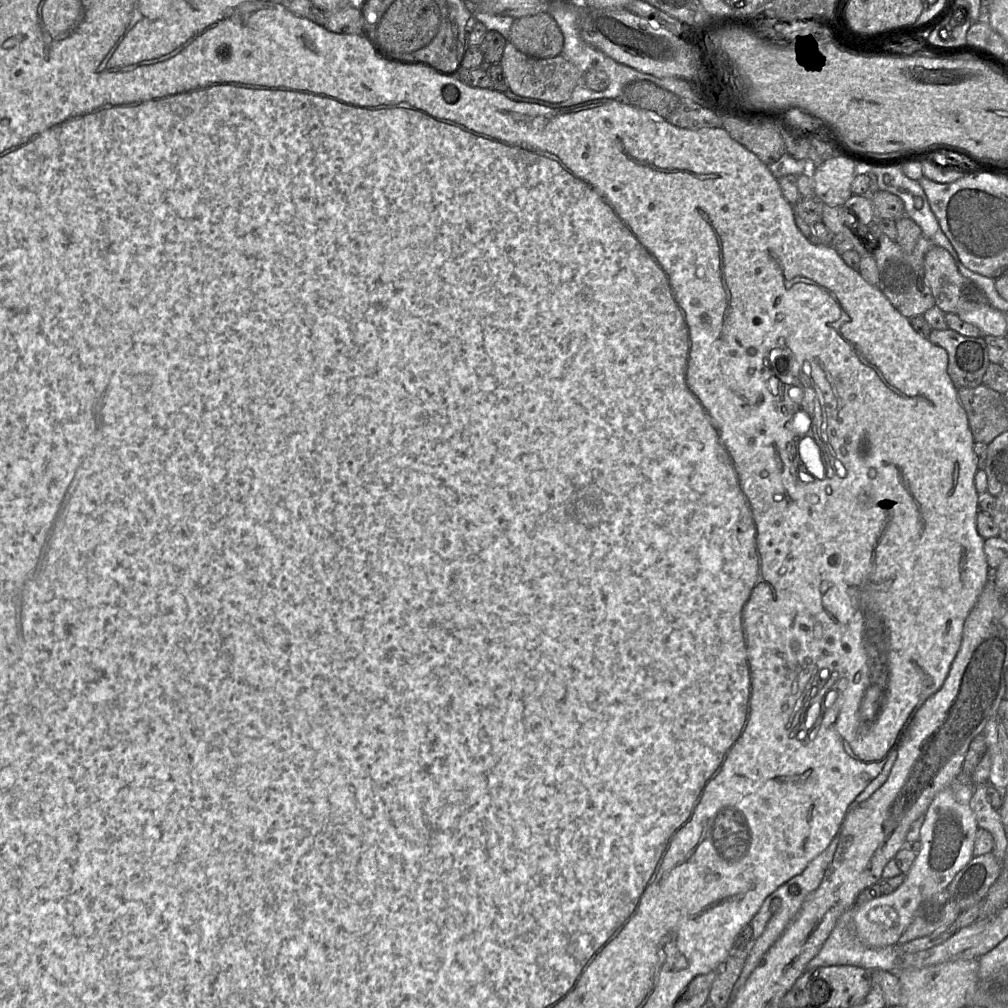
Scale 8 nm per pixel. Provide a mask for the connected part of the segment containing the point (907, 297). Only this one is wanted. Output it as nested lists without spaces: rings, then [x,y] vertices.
[[[875,219],[872,237],[877,242],[877,246],[873,250],[873,257],[879,271],[878,288],[906,318],[922,316],[935,306],[932,292],[924,278],[924,258],[934,244],[922,235],[914,250],[911,253],[906,253],[895,241],[881,232],[877,225],[877,219]]]

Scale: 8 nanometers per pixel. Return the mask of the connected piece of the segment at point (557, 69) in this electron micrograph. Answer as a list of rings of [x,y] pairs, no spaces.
[[[509,41],[504,48],[500,65],[509,89],[513,93],[550,103],[564,102],[569,99],[580,79],[578,69],[563,55],[560,54],[553,58],[533,58],[520,52]]]

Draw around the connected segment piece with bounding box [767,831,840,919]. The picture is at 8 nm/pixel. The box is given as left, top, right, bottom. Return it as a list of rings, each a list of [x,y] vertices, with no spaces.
[[[840,831],[835,835],[829,846],[815,857],[802,873],[792,877],[767,896],[767,899],[772,898],[772,915],[774,914],[773,899],[779,898],[781,901],[779,910],[782,906],[782,916],[791,916],[791,919],[797,916],[805,898],[821,884],[837,849],[839,837]]]

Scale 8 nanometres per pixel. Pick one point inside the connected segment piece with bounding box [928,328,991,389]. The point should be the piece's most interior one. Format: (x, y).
(968, 360)

